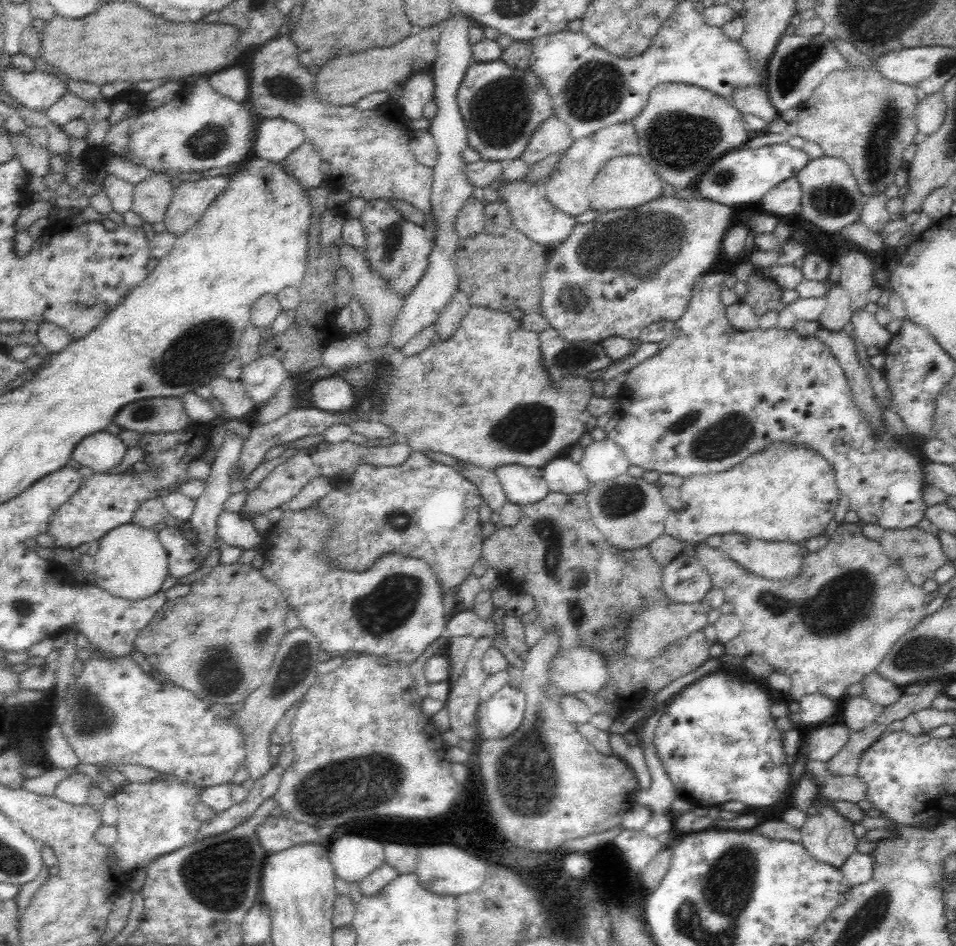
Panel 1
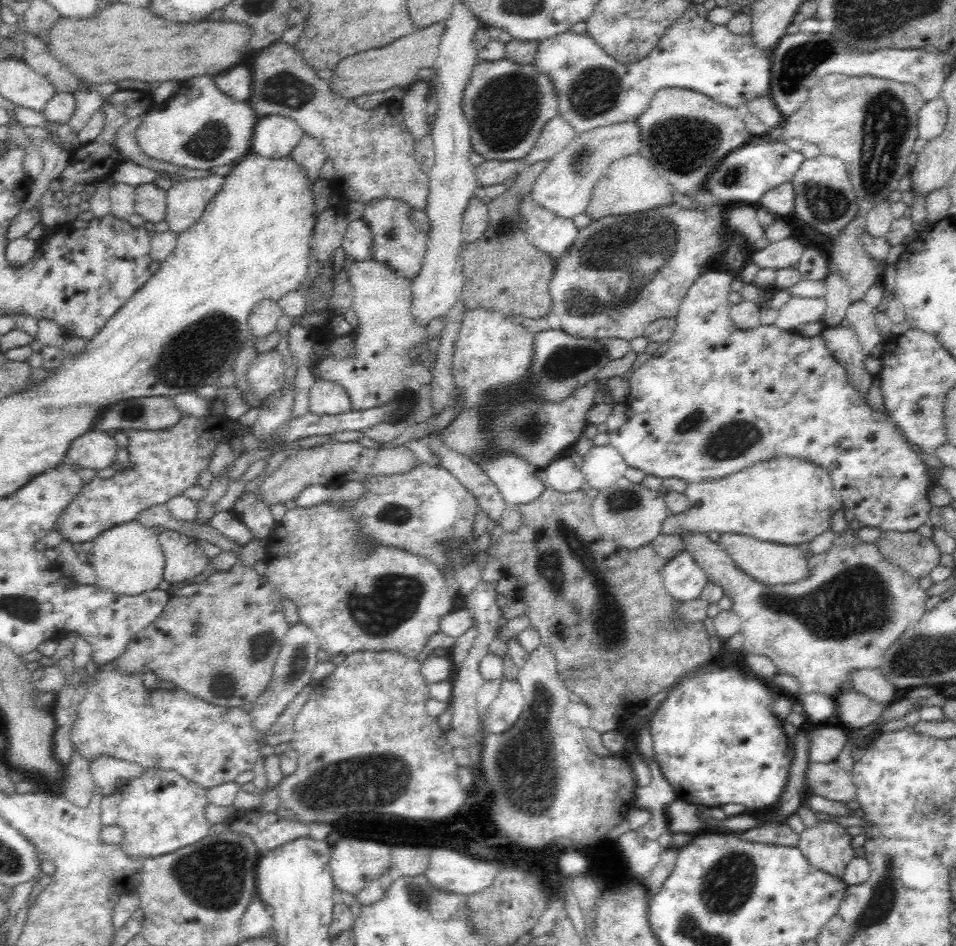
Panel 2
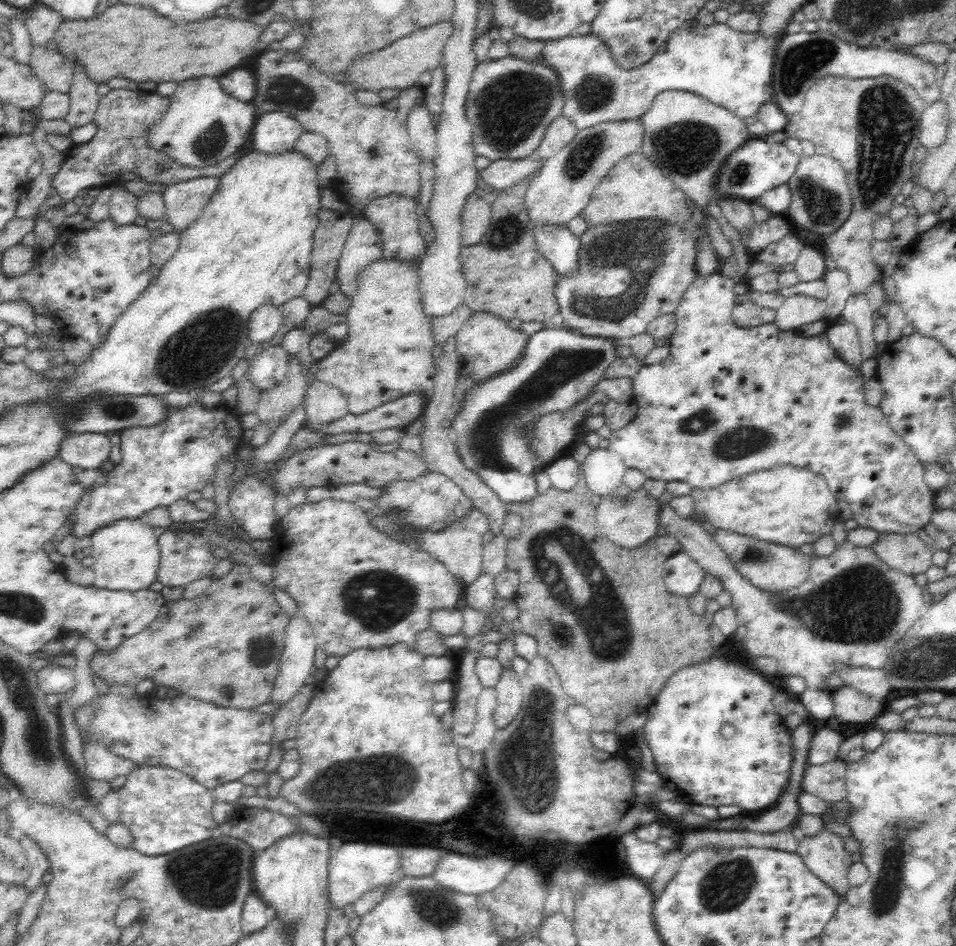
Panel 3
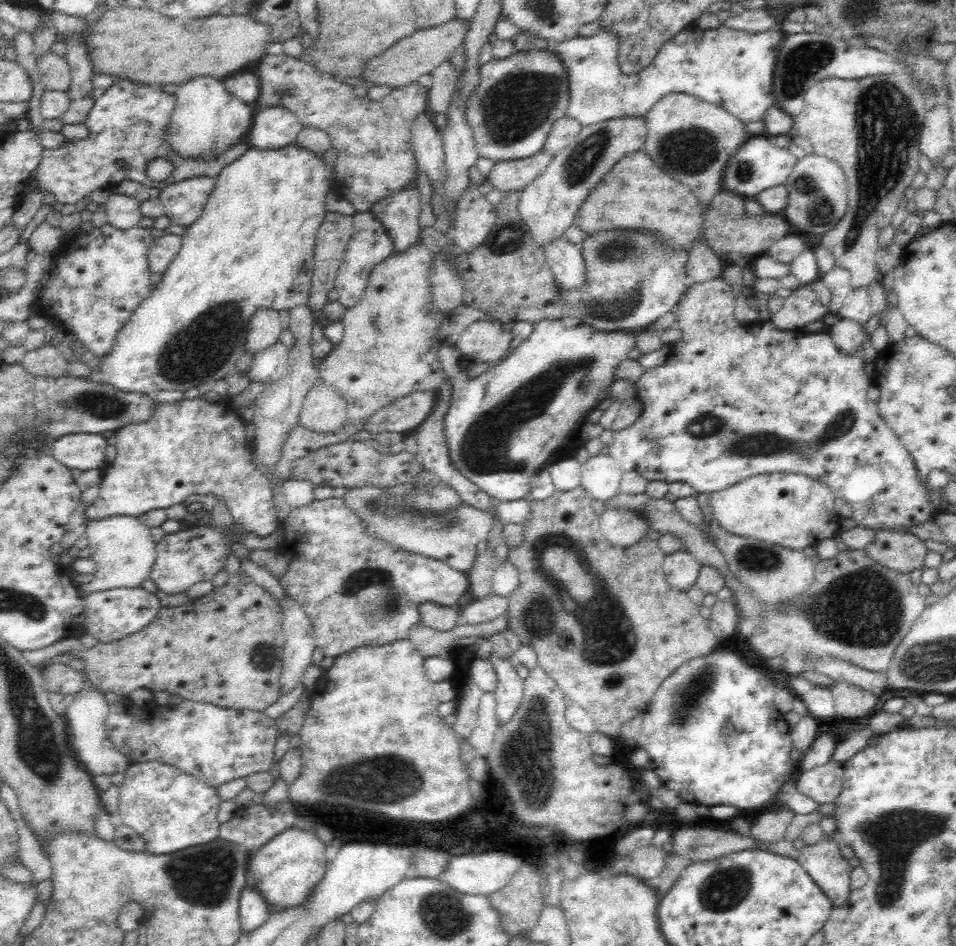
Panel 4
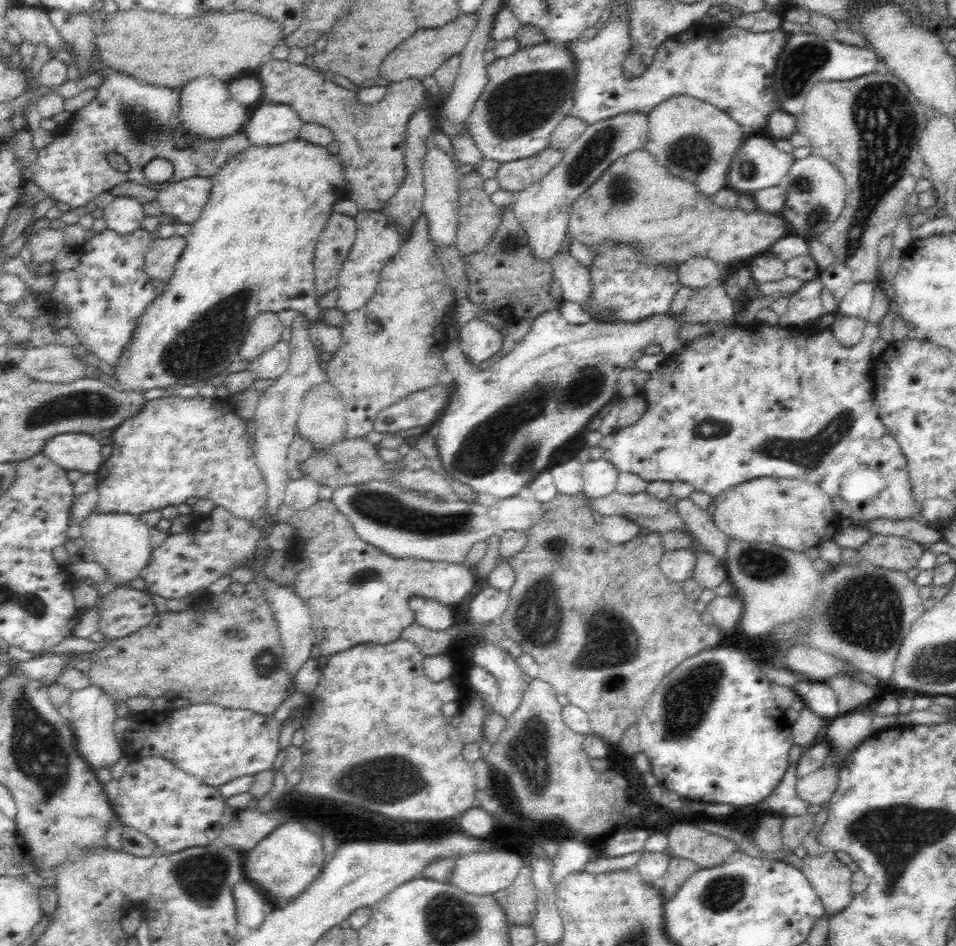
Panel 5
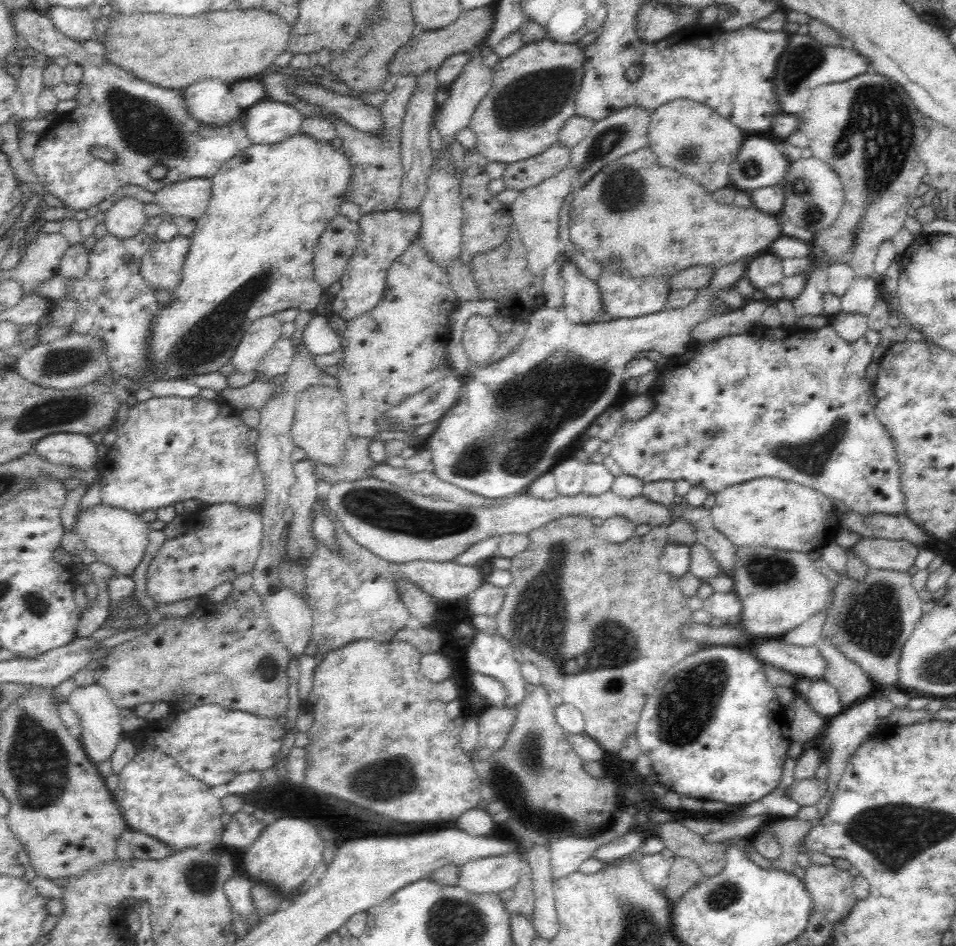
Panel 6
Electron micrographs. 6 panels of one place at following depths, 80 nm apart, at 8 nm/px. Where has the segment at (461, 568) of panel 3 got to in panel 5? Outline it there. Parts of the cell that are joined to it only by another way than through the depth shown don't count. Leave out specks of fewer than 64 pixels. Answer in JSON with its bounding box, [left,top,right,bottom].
[330,481,546,565]

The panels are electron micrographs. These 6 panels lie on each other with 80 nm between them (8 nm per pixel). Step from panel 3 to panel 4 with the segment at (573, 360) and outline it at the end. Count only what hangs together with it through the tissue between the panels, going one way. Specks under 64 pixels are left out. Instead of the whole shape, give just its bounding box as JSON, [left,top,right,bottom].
[438,318,651,501]

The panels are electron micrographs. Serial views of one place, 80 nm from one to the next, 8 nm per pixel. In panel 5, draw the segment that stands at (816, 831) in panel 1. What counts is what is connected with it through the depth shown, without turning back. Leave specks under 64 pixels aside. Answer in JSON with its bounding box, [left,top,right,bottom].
[801,850,852,918]

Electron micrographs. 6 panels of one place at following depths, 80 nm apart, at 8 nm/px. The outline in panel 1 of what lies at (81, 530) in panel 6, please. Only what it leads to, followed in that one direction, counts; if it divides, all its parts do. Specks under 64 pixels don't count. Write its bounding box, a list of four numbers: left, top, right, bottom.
[93,522,169,600]

